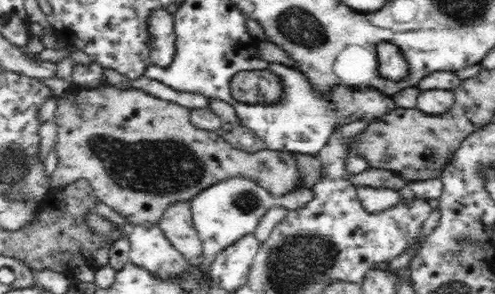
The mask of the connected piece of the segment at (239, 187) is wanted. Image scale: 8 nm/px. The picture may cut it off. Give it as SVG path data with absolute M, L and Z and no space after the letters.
M234 175L206 187L190 200L193 222L203 243L201 265L208 270L216 254L224 251L238 239L253 234L266 209L284 207L294 210L304 207L311 199L311 189L296 189L286 195L272 195L272 192L264 189L256 180L243 175Z

